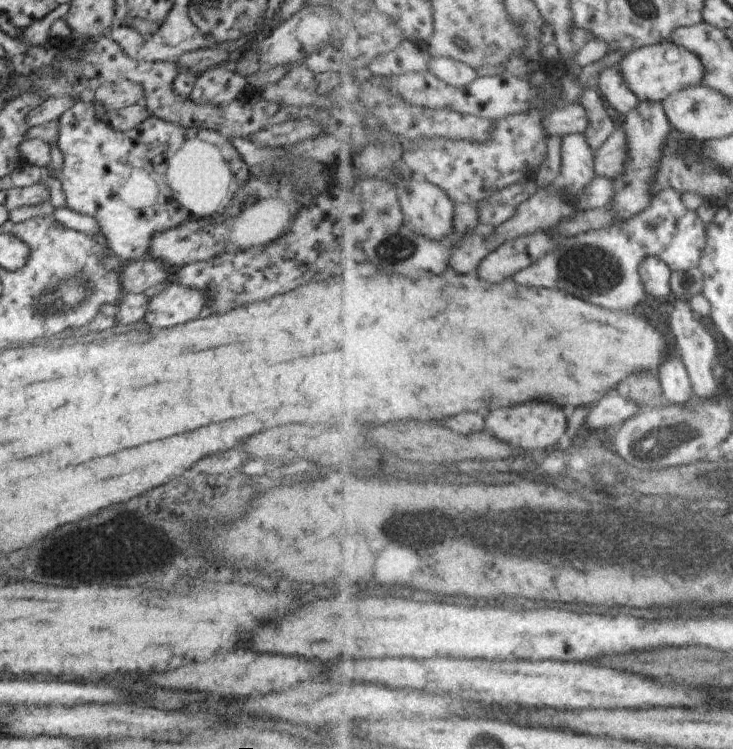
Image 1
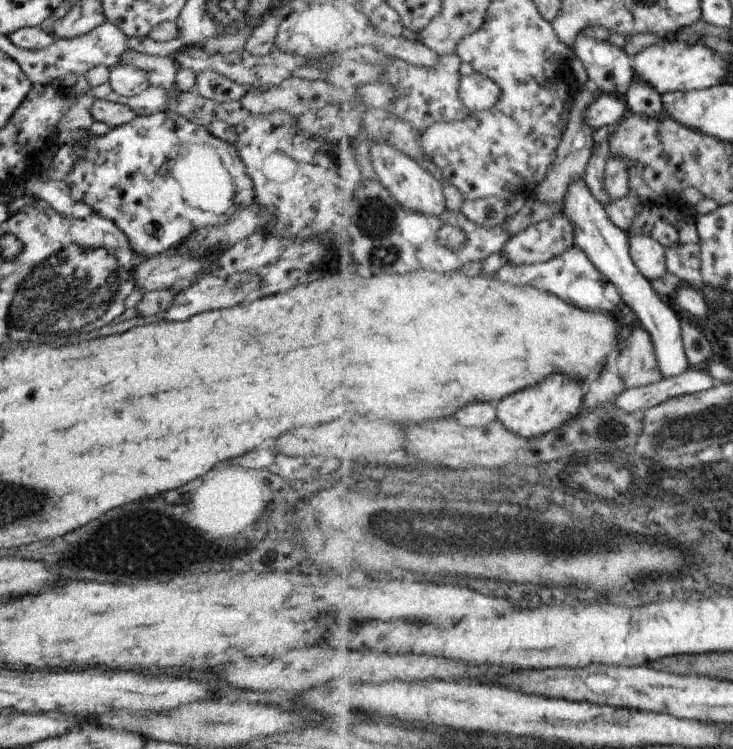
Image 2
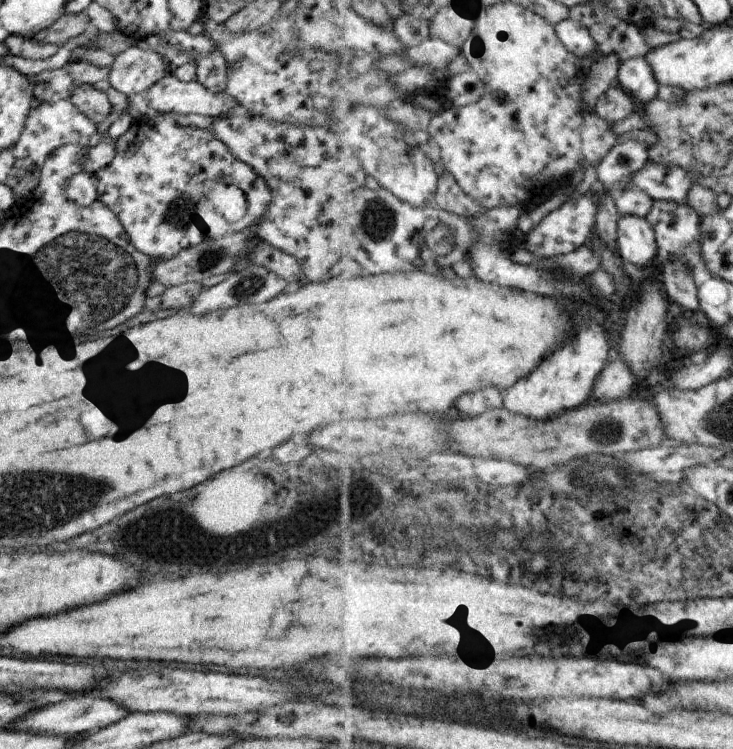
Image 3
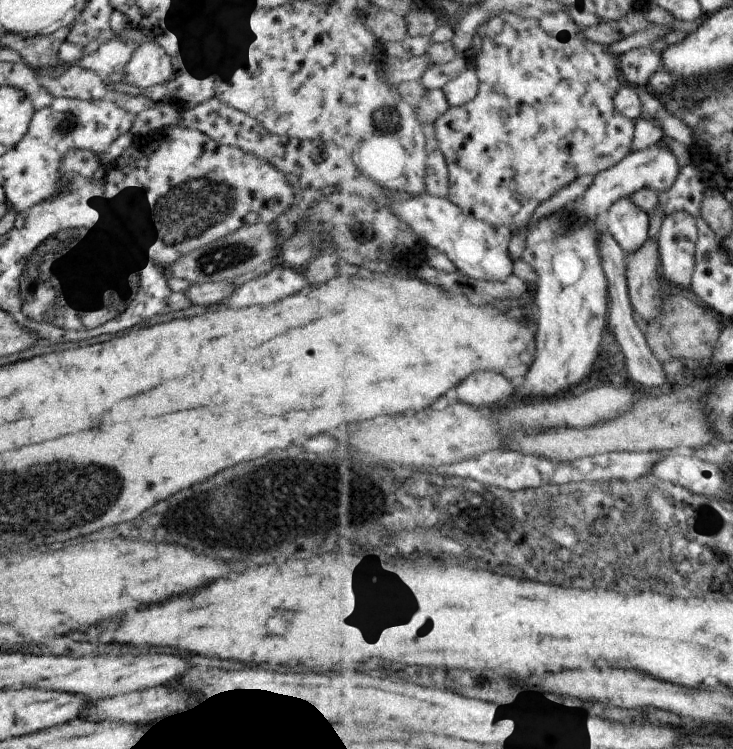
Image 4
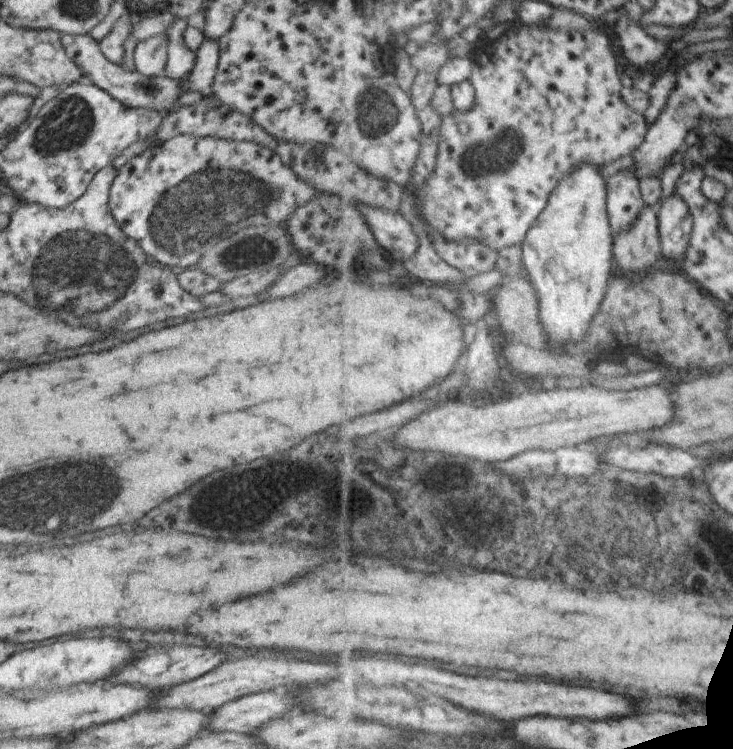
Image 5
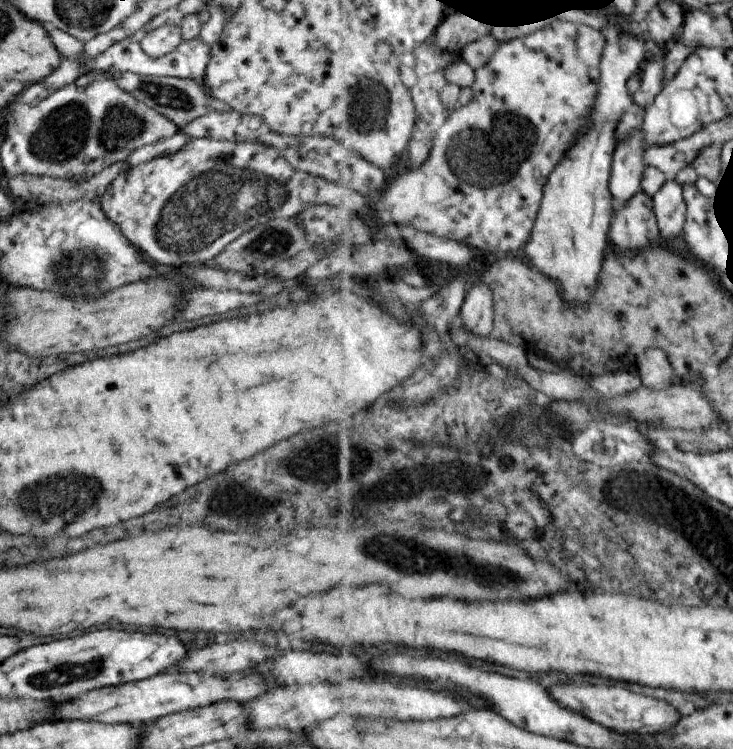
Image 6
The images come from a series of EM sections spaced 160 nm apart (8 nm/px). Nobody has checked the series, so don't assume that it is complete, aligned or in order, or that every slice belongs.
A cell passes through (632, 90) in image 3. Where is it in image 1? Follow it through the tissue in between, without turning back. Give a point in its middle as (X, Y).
(648, 125)

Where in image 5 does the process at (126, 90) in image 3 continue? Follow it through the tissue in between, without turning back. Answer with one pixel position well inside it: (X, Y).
(149, 57)

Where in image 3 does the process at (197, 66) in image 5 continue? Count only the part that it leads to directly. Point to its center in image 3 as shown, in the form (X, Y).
(168, 95)

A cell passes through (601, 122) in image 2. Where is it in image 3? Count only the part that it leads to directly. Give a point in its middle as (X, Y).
(616, 105)

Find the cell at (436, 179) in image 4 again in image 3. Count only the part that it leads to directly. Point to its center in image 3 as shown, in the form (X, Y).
(450, 197)

